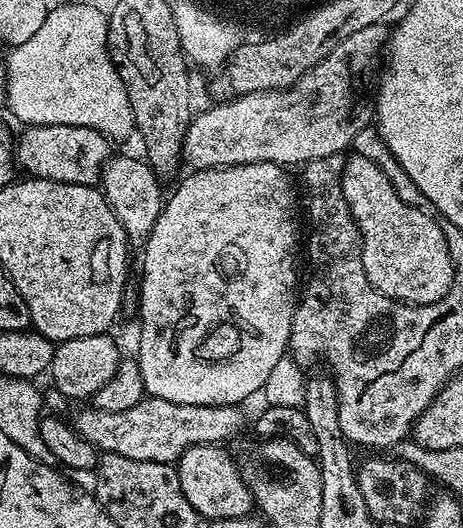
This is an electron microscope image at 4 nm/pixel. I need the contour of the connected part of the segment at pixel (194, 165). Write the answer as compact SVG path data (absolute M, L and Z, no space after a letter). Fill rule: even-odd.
M386 23L373 24L366 26L363 30L357 30L349 38L345 38L340 42L335 50L328 57L324 58L317 66L313 66L310 72L307 73L303 79L298 80L296 84L291 85L290 88L277 88L274 92L254 92L248 96L236 96L234 98L227 99L225 104L215 104L212 108L207 108L203 113L192 115L191 121L187 126L187 131L183 138L183 154L181 157L184 165L188 164L188 169L198 170L201 168L228 168L229 166L237 164L252 164L253 162L269 162L270 164L281 164L284 166L292 166L291 164L307 164L306 166L314 165L315 160L321 158L329 158L331 155L337 155L339 153L346 153L348 149L356 143L359 131L366 126L367 123L372 123L373 112L363 100L358 100L355 97L355 75L358 72L363 72L366 68L371 68L375 64L375 59L380 59L381 53L384 51L385 45L389 39L389 28Z

